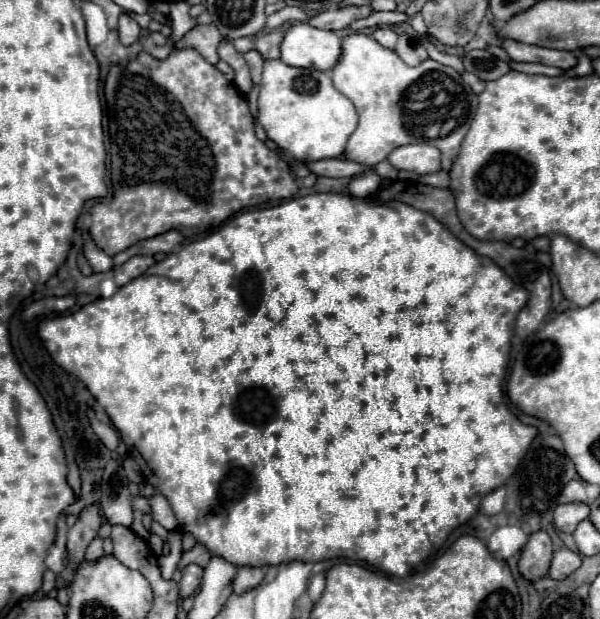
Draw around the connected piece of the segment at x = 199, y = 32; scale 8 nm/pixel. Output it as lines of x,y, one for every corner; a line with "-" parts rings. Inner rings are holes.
195,25
179,43
175,43
175,47
183,49
183,47
195,47
207,61
211,61
211,65
215,65
219,61
217,57
217,45
223,39
223,35
219,33
219,29
215,29
215,25

